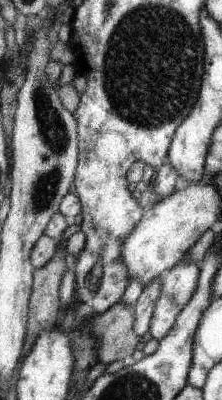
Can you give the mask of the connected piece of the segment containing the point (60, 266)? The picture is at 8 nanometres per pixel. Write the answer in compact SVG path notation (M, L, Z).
M65 246L55 249L47 264L32 272L32 285L28 298L25 338L21 344L22 356L27 356L33 342L45 328L55 325L59 312L57 290L61 276L70 268L72 258L65 251Z

